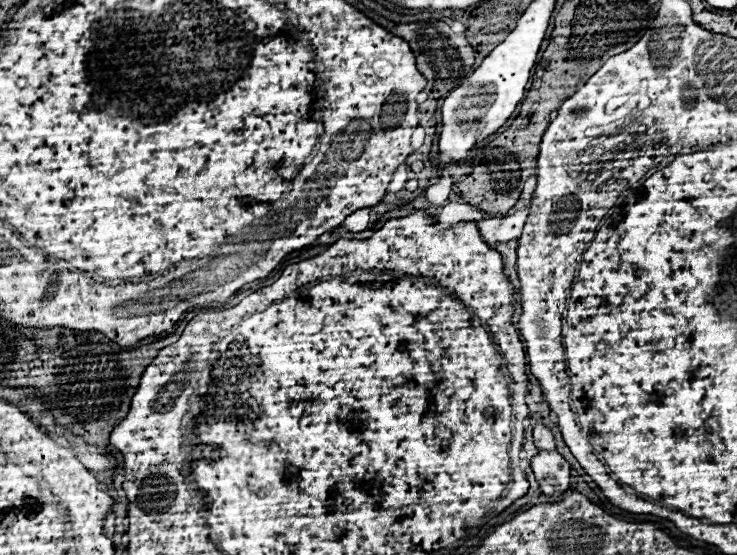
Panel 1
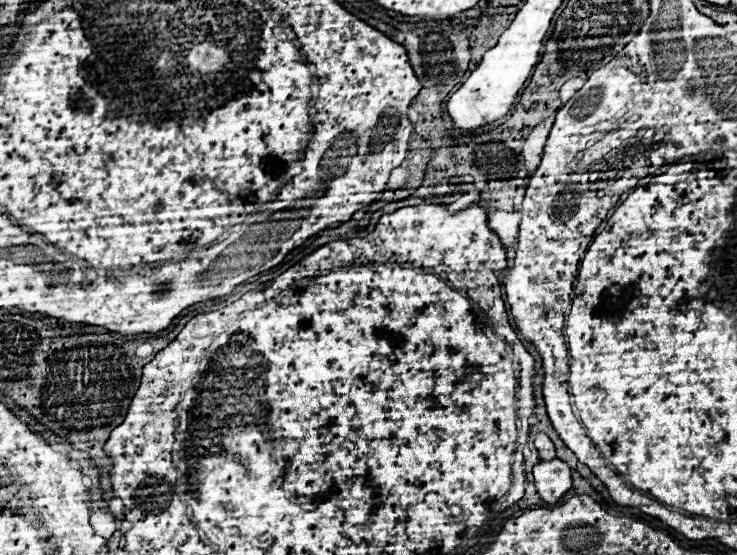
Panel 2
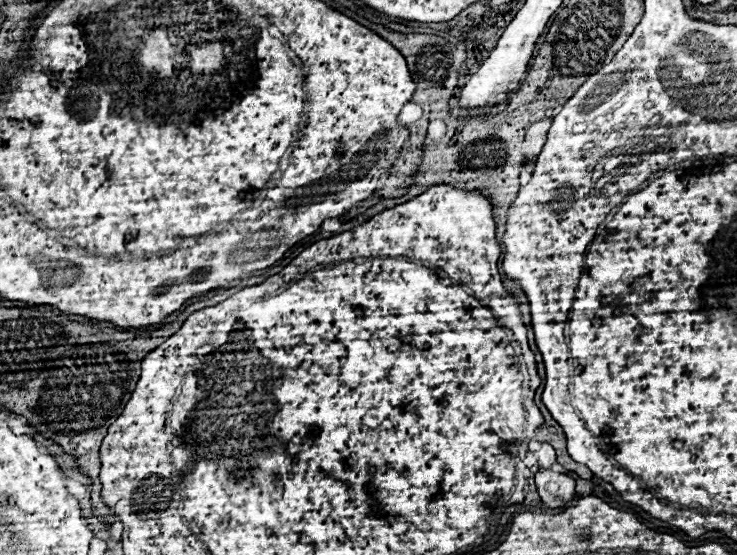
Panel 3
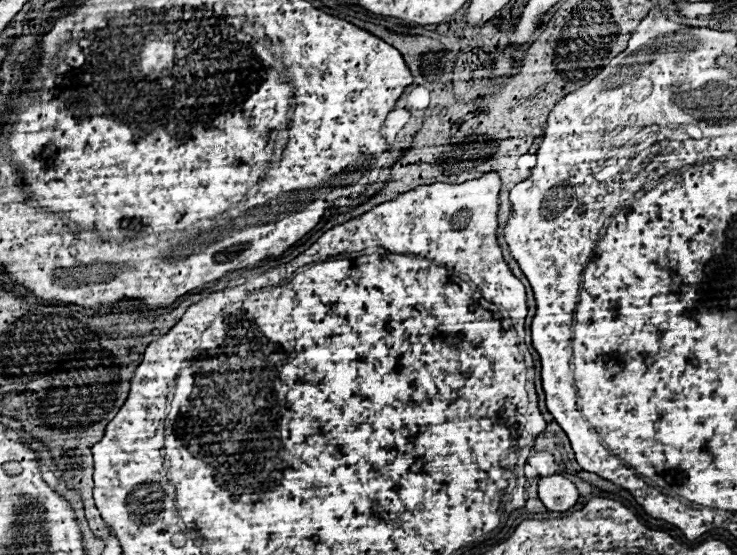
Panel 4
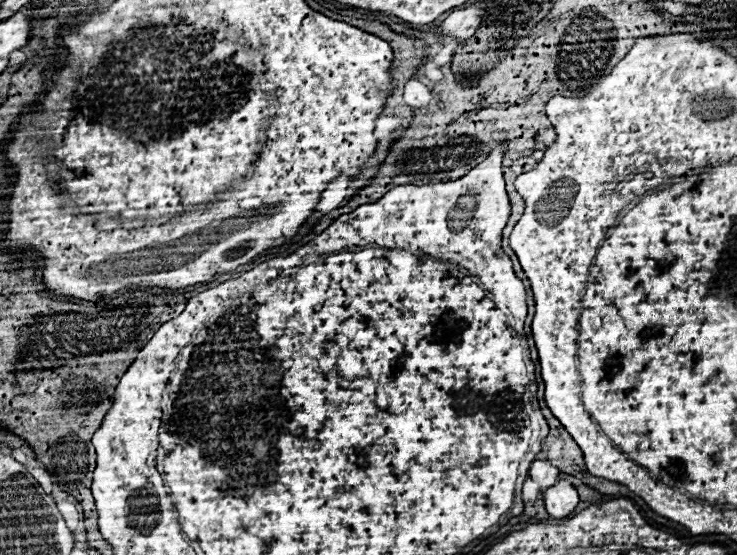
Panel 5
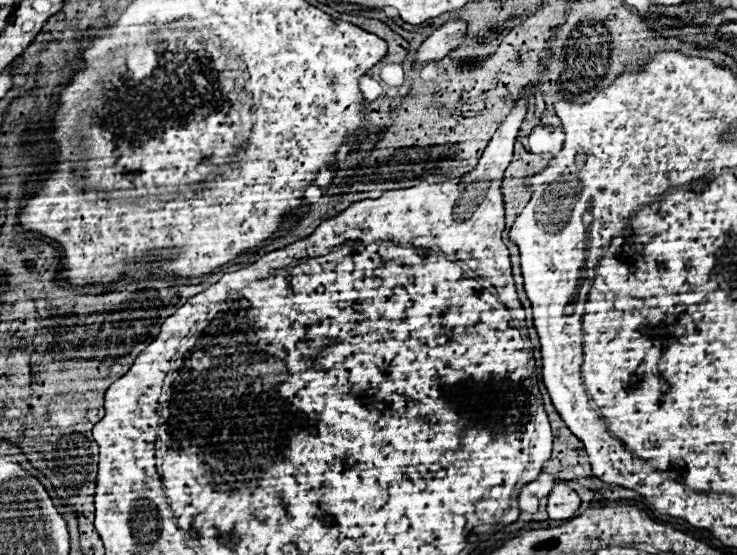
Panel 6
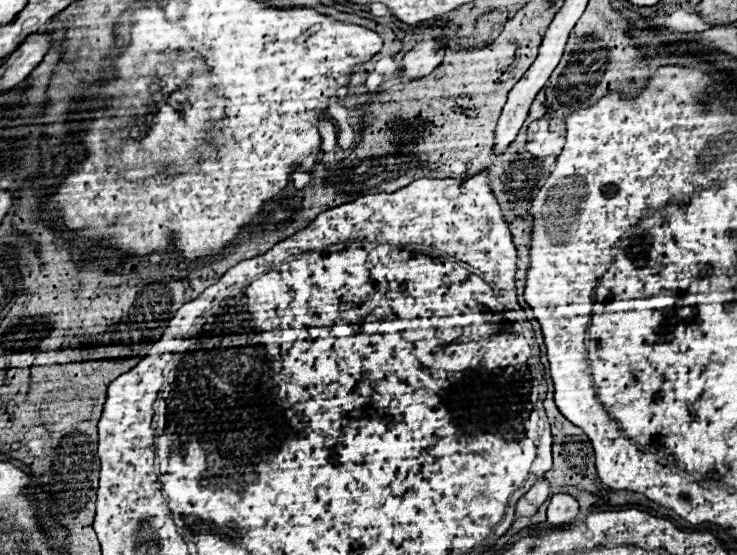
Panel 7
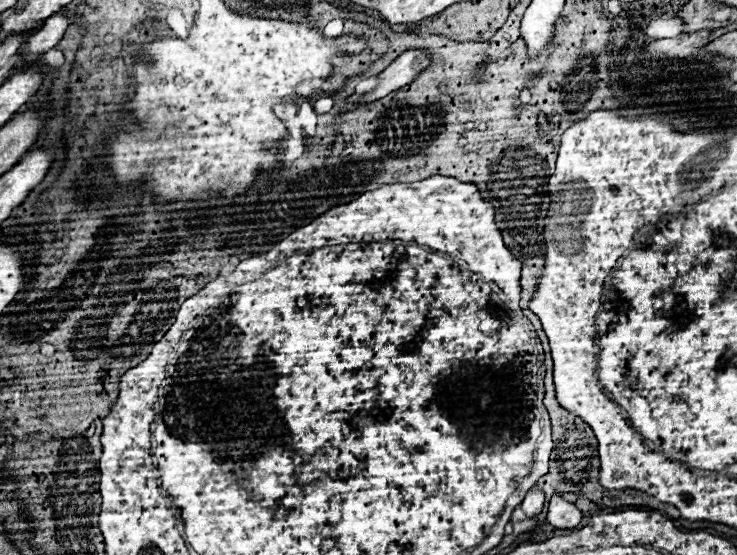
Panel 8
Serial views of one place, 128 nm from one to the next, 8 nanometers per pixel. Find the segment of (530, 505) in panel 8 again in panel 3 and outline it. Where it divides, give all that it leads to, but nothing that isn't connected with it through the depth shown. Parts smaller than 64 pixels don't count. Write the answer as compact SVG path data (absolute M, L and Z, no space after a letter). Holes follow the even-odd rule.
M544 442L542 448L538 450L538 464L540 464L540 468L551 468L554 463L556 463L556 452L550 444Z

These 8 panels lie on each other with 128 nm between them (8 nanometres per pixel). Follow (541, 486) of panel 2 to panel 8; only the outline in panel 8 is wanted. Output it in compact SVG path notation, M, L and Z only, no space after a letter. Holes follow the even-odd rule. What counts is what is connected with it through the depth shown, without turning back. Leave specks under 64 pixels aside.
M554 496L550 500L548 522L554 528L576 528L580 524L580 520L582 520L582 512L574 504L562 500L560 496Z

